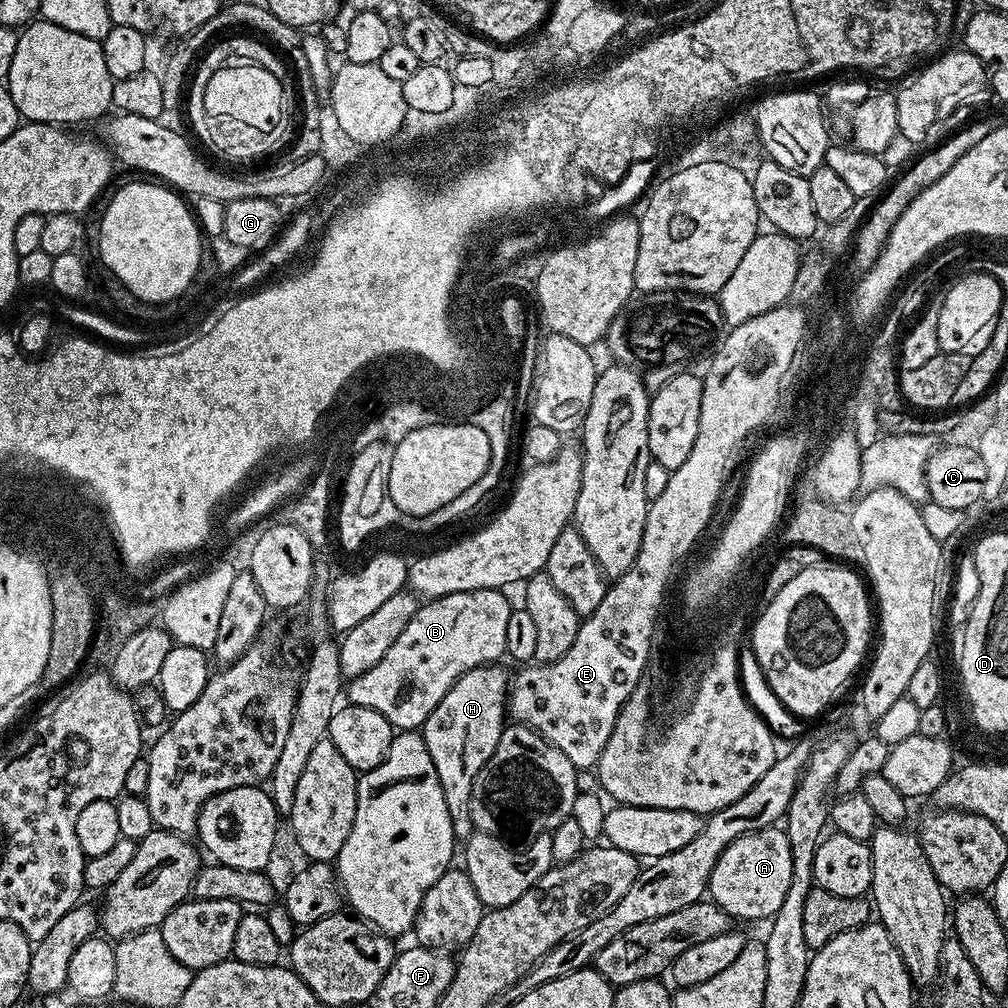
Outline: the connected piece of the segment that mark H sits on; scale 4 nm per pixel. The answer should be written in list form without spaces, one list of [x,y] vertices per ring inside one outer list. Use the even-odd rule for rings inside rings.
[[[499,663],[483,664],[462,674],[462,678],[450,686],[446,698],[434,706],[422,729],[426,750],[430,750],[434,770],[438,770],[438,782],[442,782],[442,798],[446,798],[446,810],[450,810],[450,822],[457,838],[467,838],[474,831],[470,814],[474,778],[478,778],[478,770],[490,762],[490,754],[494,754],[498,738],[502,738],[506,727],[510,672],[500,667]]]

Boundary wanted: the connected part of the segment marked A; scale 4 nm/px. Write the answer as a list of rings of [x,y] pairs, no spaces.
[[[773,826],[746,833],[730,842],[709,876],[707,895],[726,914],[740,920],[764,920],[775,916],[786,890],[790,890],[790,842],[783,827]]]

